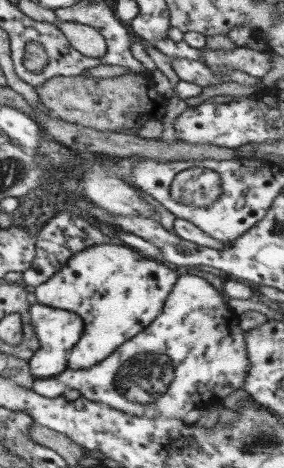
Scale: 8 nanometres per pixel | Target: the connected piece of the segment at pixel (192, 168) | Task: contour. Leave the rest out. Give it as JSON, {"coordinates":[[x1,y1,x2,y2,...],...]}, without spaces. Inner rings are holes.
{"coordinates":[[189,164,176,174,171,186,172,199,189,206,212,206,221,193,220,174,196,164]]}

